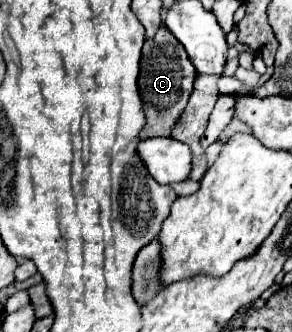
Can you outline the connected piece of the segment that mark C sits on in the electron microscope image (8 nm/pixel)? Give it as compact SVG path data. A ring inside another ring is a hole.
M160 27L158 33L152 39L144 41L142 59L140 59L140 95L144 101L144 113L146 113L146 127L140 133L142 139L148 137L170 137L176 121L180 119L184 107L188 105L190 93L194 89L196 69L192 67L184 47L180 47L180 41L166 29Z

